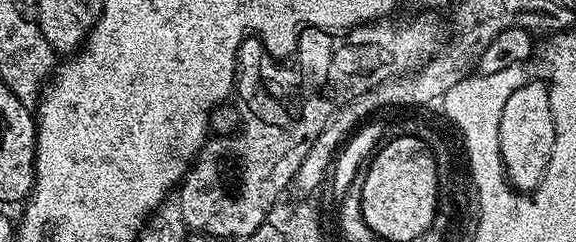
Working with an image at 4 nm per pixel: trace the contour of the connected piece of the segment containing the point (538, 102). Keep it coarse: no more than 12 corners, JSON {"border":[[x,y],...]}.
{"border":[[548,84],[510,94],[498,124],[513,190],[540,186],[554,152]]}

